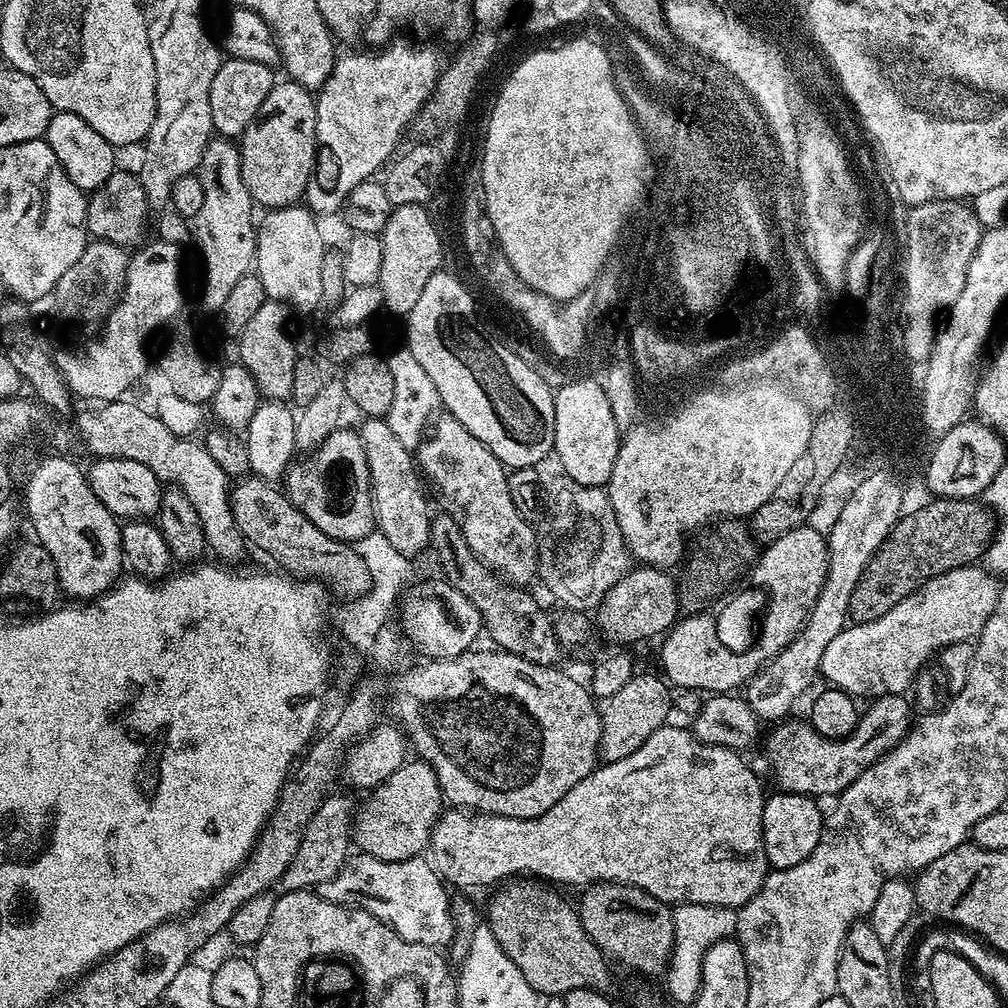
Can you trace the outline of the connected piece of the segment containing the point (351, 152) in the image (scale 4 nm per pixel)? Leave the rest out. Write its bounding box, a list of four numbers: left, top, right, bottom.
[303,39,442,217]

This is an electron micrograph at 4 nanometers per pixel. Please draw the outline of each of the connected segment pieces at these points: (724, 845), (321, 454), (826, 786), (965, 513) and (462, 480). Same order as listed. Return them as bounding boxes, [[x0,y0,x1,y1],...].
[[430,726,770,910],[282,431,376,542],[768,696,910,797],[848,499,997,624],[418,415,538,585]]

